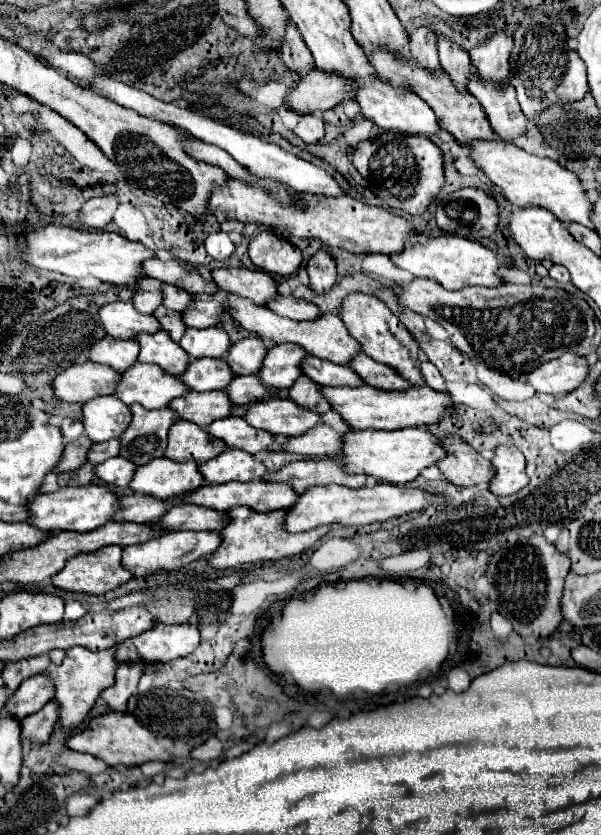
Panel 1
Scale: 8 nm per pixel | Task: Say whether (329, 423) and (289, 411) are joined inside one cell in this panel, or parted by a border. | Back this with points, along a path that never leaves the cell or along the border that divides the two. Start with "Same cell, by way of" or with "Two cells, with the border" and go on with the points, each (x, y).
Two cells, with the border (290, 437), (297, 437), (298, 435), (303, 435), (304, 433), (306, 433), (306, 431), (312, 430), (312, 427), (315, 427), (319, 423), (320, 414)

